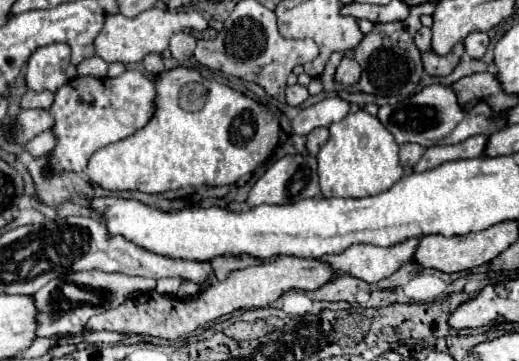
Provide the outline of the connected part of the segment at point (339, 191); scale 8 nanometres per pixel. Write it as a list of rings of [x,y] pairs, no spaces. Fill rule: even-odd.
[[[364,109],[346,115],[342,121],[332,123],[330,139],[318,153],[320,195],[330,197],[364,197],[386,191],[396,183],[404,169],[398,161],[398,143],[392,133]]]

